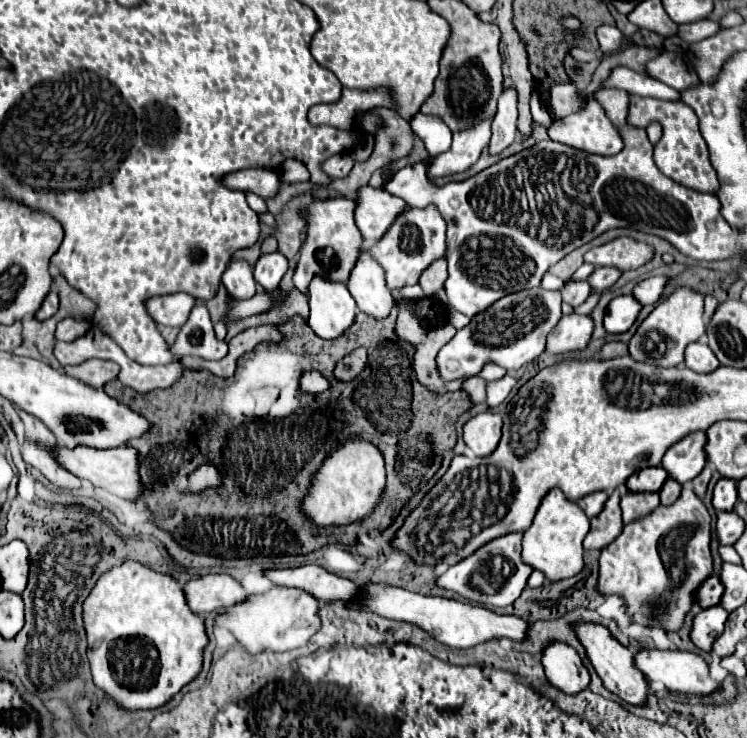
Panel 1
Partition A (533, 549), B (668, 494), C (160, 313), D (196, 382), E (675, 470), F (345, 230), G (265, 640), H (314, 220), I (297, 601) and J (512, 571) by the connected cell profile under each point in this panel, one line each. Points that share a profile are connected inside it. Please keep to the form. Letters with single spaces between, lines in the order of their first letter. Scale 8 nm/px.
A
B
C
D
E
F H
G I
J

